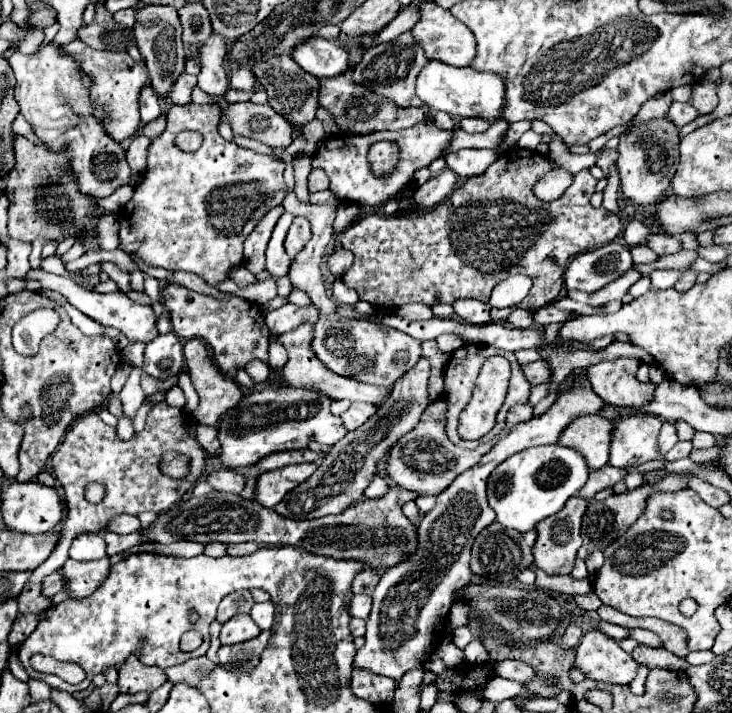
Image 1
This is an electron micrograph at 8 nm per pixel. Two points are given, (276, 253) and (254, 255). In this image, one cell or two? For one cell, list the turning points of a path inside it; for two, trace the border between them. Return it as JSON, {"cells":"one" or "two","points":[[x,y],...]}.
{"cells":"two","points":[[266,268],[266,249],[269,240],[271,239],[271,236]]}

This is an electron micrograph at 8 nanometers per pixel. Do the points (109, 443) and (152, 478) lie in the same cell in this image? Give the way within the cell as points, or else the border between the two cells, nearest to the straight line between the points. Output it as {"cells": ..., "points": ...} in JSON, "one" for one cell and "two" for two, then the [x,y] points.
{"cells":"one","points":[[138,449]]}

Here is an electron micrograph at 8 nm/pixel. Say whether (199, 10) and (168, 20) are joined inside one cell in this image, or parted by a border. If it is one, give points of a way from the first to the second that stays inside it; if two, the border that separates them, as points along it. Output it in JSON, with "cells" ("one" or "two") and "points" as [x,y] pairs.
{"cells":"two","points":[[178,10],[178,15],[182,26],[182,41],[188,49]]}

